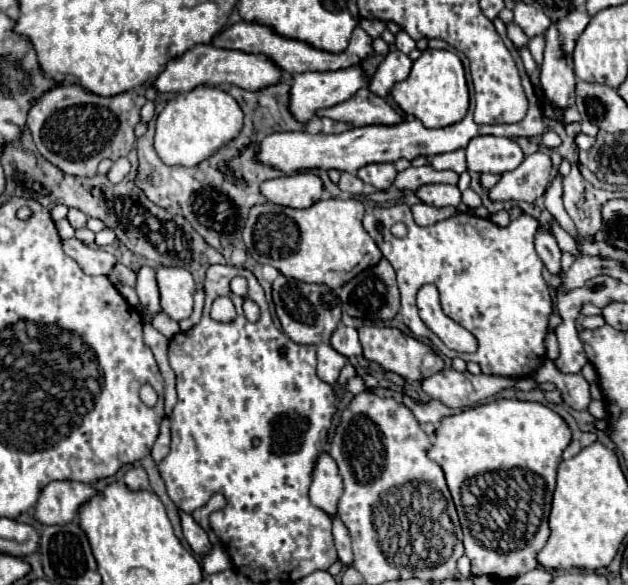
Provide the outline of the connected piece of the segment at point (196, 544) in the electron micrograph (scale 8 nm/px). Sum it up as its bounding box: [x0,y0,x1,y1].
[178,510,210,554]

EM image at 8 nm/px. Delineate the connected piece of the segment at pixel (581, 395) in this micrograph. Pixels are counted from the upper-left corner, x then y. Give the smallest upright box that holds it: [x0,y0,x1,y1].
[532,360,590,410]

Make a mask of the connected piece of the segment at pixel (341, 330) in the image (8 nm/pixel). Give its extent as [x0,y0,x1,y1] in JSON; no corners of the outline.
[330,324,362,358]

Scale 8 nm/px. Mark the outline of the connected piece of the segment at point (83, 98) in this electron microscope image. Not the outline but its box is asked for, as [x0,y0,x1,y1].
[26,84,146,176]

